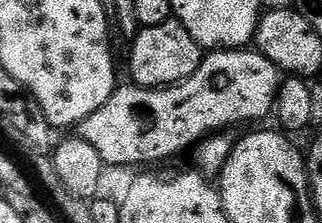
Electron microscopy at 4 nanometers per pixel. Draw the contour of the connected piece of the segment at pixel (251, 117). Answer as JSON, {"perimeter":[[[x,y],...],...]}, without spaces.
{"perimeter":[[[257,49],[216,50],[203,57],[192,76],[172,86],[119,85],[105,104],[80,123],[76,134],[100,152],[107,167],[162,162],[184,153],[189,146],[197,147],[204,138],[226,132],[229,126],[269,119],[279,81],[278,67]]]}

